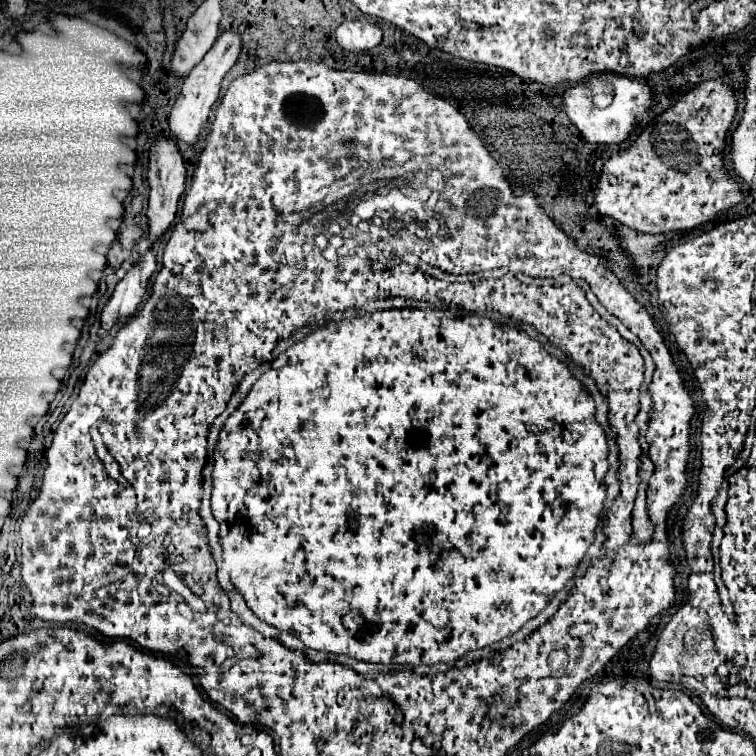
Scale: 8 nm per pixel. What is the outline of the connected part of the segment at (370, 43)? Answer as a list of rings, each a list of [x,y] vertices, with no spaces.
[[[348,20],[336,28],[336,42],[346,52],[364,52],[380,44],[380,26],[366,20]]]

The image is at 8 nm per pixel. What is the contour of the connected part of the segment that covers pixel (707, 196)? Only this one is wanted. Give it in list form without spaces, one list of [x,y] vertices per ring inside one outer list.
[[[708,80],[688,92],[680,102],[668,108],[664,114],[654,118],[638,140],[628,148],[610,156],[604,164],[596,188],[596,208],[604,216],[612,216],[624,226],[644,232],[644,234],[664,234],[672,230],[692,230],[696,226],[716,220],[720,214],[728,212],[732,206],[744,200],[740,184],[724,168],[724,146],[726,134],[736,116],[734,92],[716,80]]]

